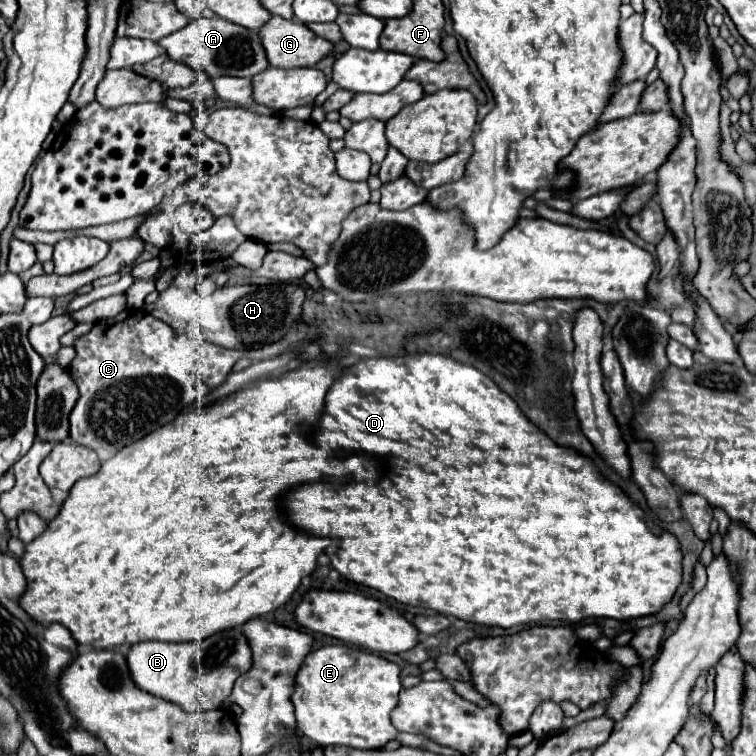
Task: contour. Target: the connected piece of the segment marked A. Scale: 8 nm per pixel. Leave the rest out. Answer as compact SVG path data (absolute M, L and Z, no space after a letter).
M196 18L190 20L182 30L164 36L158 40L162 48L166 48L168 56L176 62L188 64L194 70L216 78L216 76L246 76L252 78L254 74L268 68L266 52L260 44L260 36L256 30L246 30L224 18Z

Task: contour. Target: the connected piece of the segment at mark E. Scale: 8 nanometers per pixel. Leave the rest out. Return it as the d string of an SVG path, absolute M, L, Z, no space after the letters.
M322 646L312 650L296 672L292 704L298 730L318 746L350 746L360 750L378 748L396 736L390 712L400 692L398 664L352 646Z

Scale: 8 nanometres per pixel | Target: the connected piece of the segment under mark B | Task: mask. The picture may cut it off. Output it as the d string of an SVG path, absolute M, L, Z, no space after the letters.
M236 626L218 632L204 642L138 642L138 646L132 646L126 654L126 664L132 682L140 690L172 702L188 714L196 714L220 708L220 704L230 696L236 678L250 670L250 646L242 628Z

